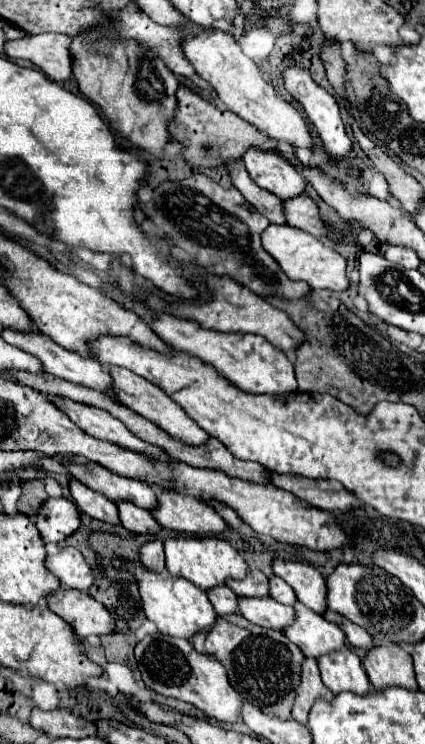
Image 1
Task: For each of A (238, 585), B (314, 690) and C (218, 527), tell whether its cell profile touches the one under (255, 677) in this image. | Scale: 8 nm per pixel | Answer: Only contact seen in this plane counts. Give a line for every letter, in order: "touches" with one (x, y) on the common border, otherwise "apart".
A: apart
B: touches (297, 688)
C: apart

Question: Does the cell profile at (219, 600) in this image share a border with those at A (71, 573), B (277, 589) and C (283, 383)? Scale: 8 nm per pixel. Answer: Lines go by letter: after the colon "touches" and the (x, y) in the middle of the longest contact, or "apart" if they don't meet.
A: apart
B: apart
C: apart

